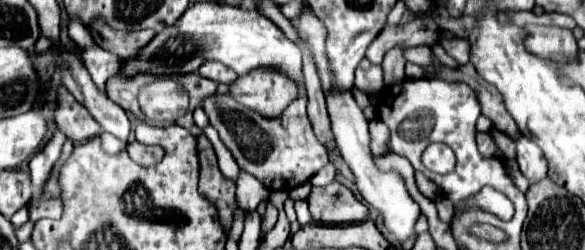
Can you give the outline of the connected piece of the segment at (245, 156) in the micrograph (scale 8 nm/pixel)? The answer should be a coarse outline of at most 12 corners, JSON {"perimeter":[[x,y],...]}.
{"perimeter":[[297,97],[265,119],[207,111],[237,165],[295,189],[329,163]]}

